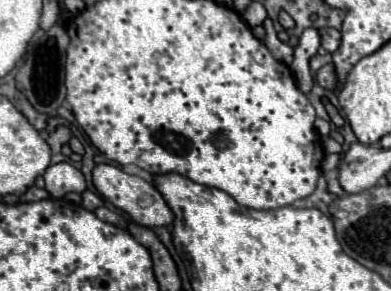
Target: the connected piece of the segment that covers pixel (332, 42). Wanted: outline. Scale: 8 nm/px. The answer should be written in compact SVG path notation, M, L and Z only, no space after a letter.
M320 28L320 40L322 46L332 54L340 46L340 32L334 28Z

